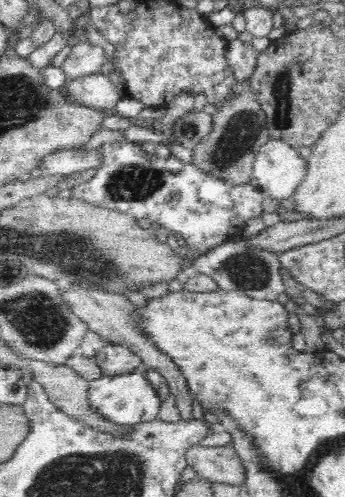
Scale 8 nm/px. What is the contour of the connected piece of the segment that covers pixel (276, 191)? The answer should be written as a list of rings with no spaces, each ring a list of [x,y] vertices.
[[[270,139],[258,150],[253,164],[253,177],[267,198],[286,200],[296,192],[308,172],[308,159],[281,140]]]

